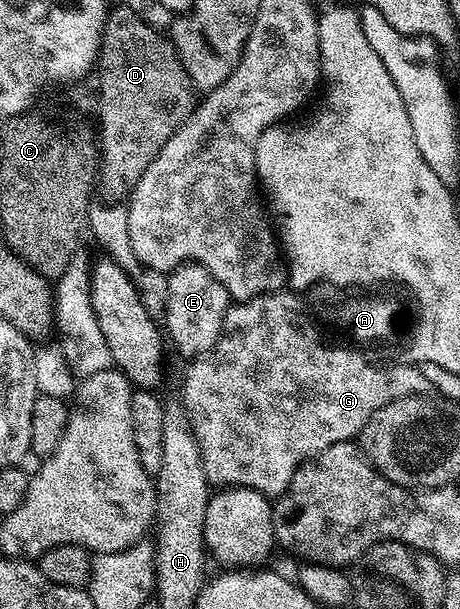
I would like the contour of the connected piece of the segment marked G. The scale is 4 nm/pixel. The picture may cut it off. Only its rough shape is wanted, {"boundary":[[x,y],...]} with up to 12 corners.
{"boundary":[[293,290],[231,305],[180,406],[206,480],[271,497],[412,363],[322,343]]}

